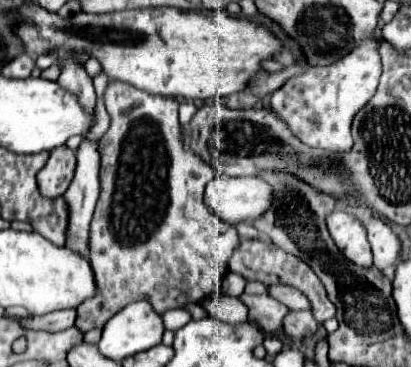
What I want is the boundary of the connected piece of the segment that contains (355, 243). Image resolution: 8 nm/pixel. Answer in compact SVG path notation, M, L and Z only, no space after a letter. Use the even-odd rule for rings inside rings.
M334 210L326 218L326 226L332 240L348 260L360 266L372 264L372 250L370 242L366 240L366 228L362 226L362 222L358 222L358 218L342 210Z

